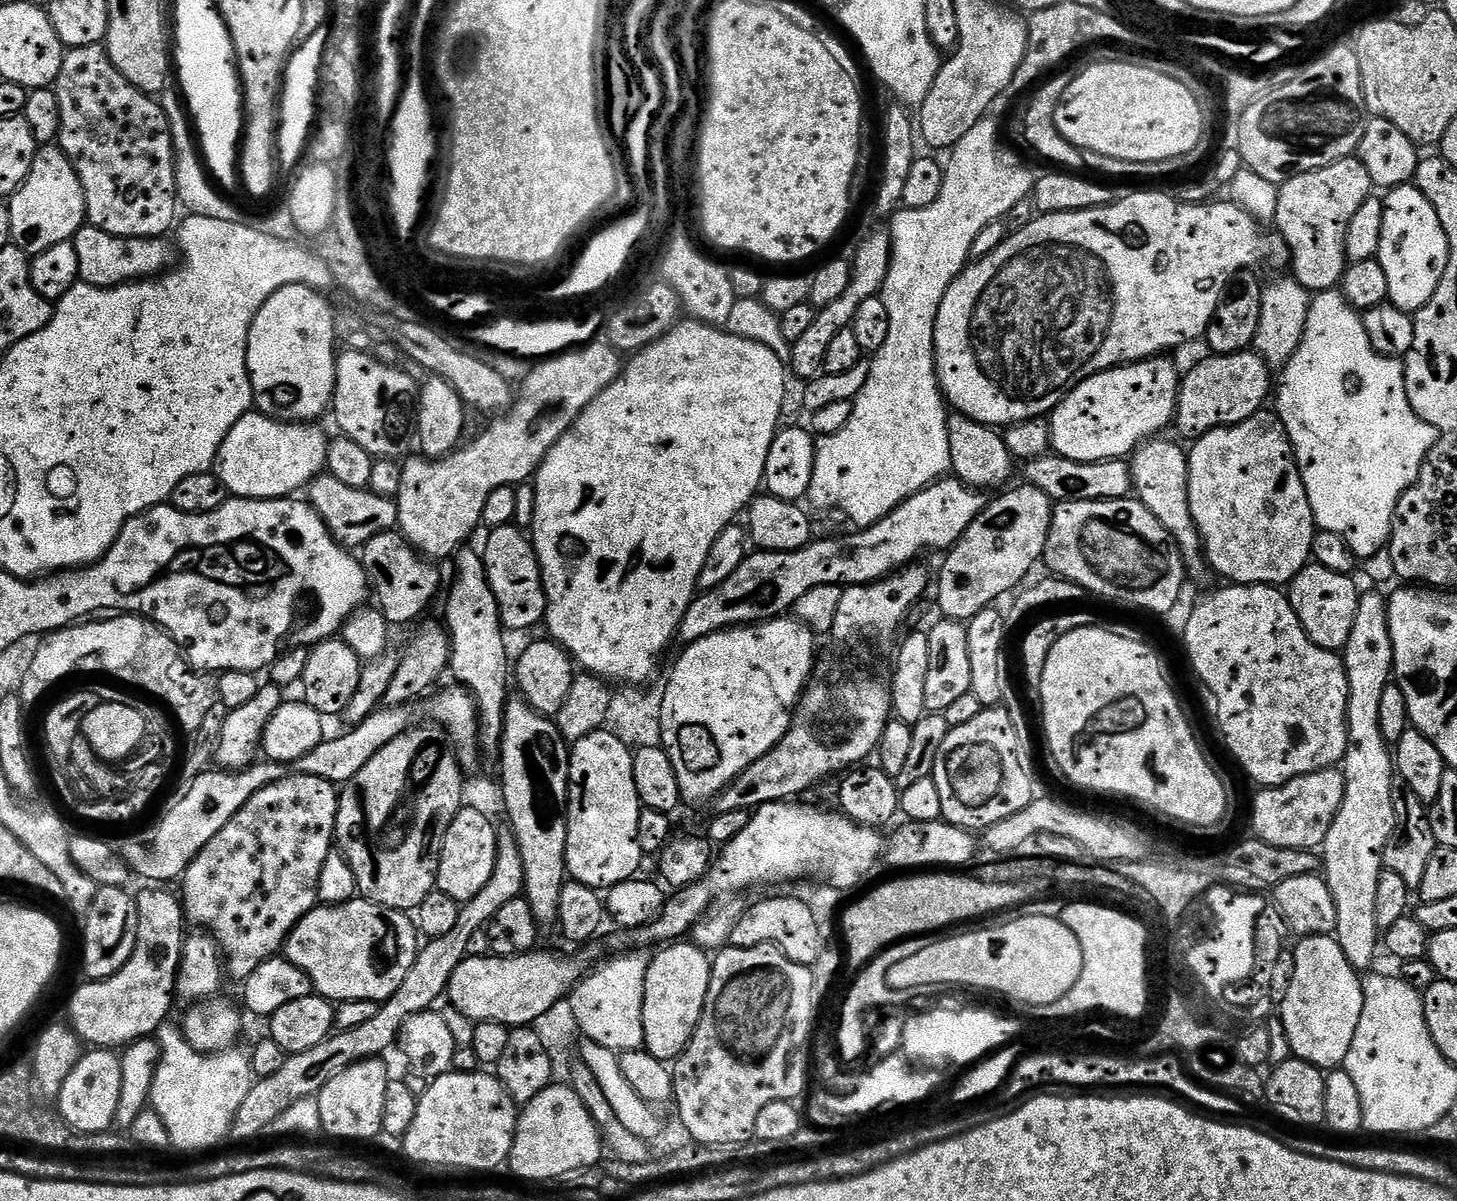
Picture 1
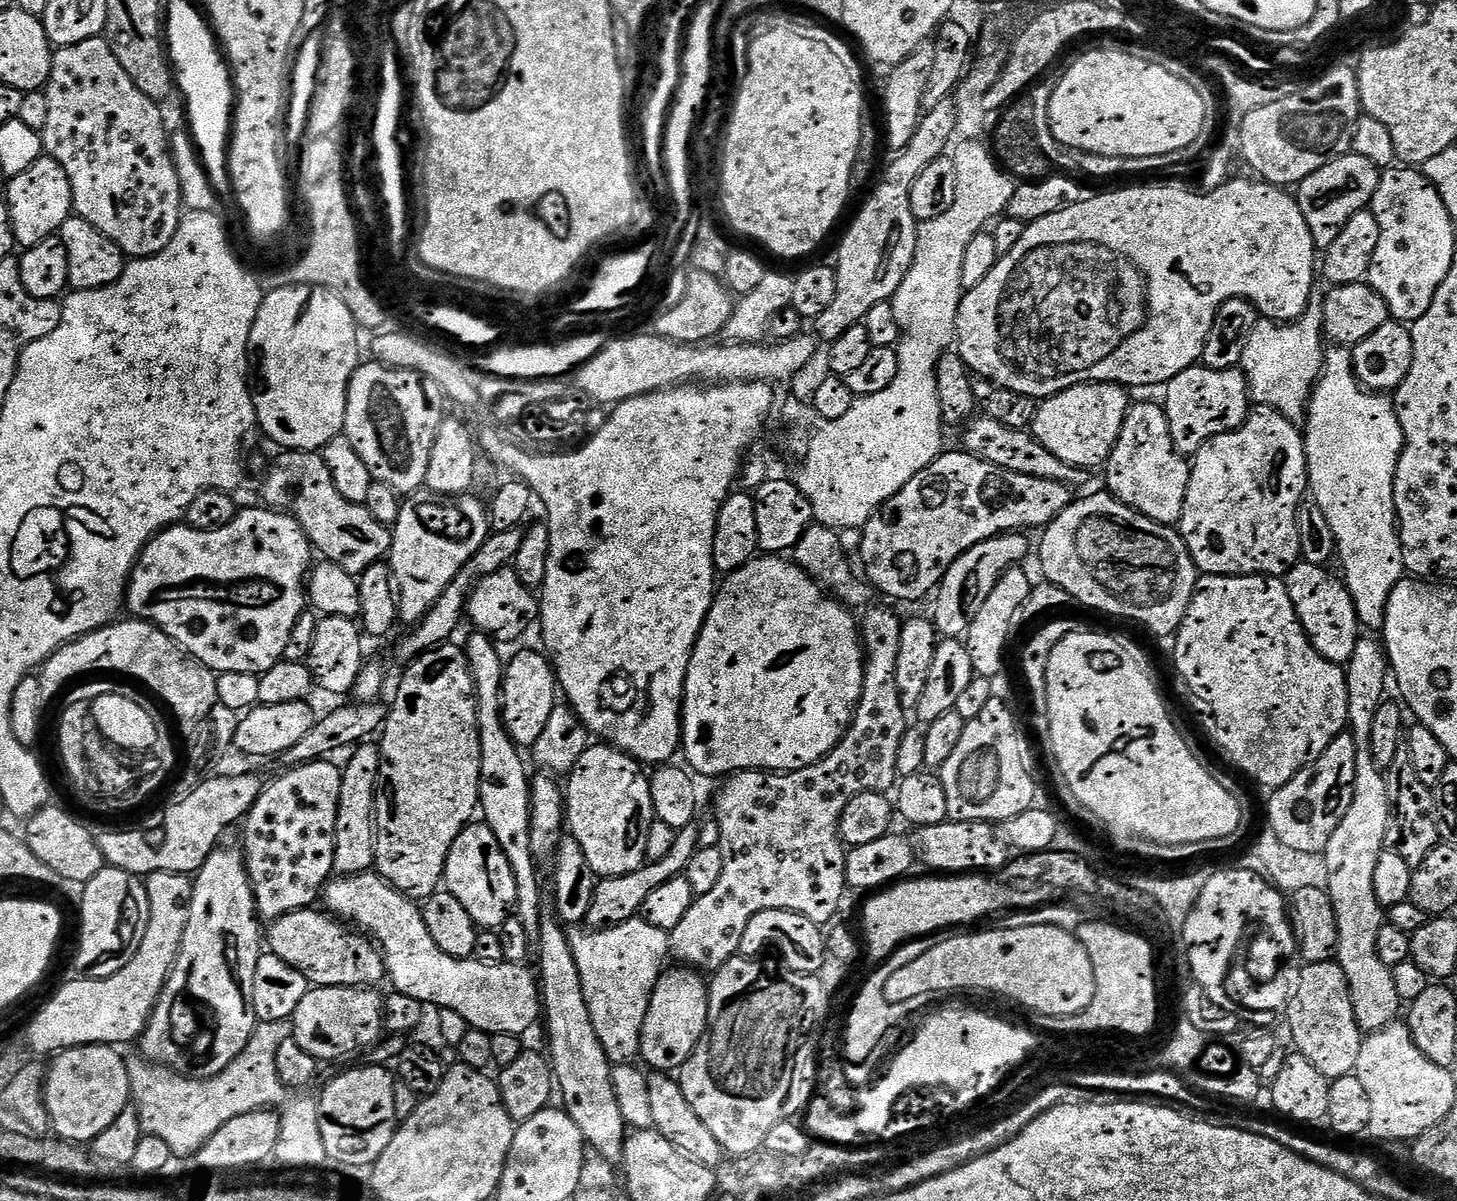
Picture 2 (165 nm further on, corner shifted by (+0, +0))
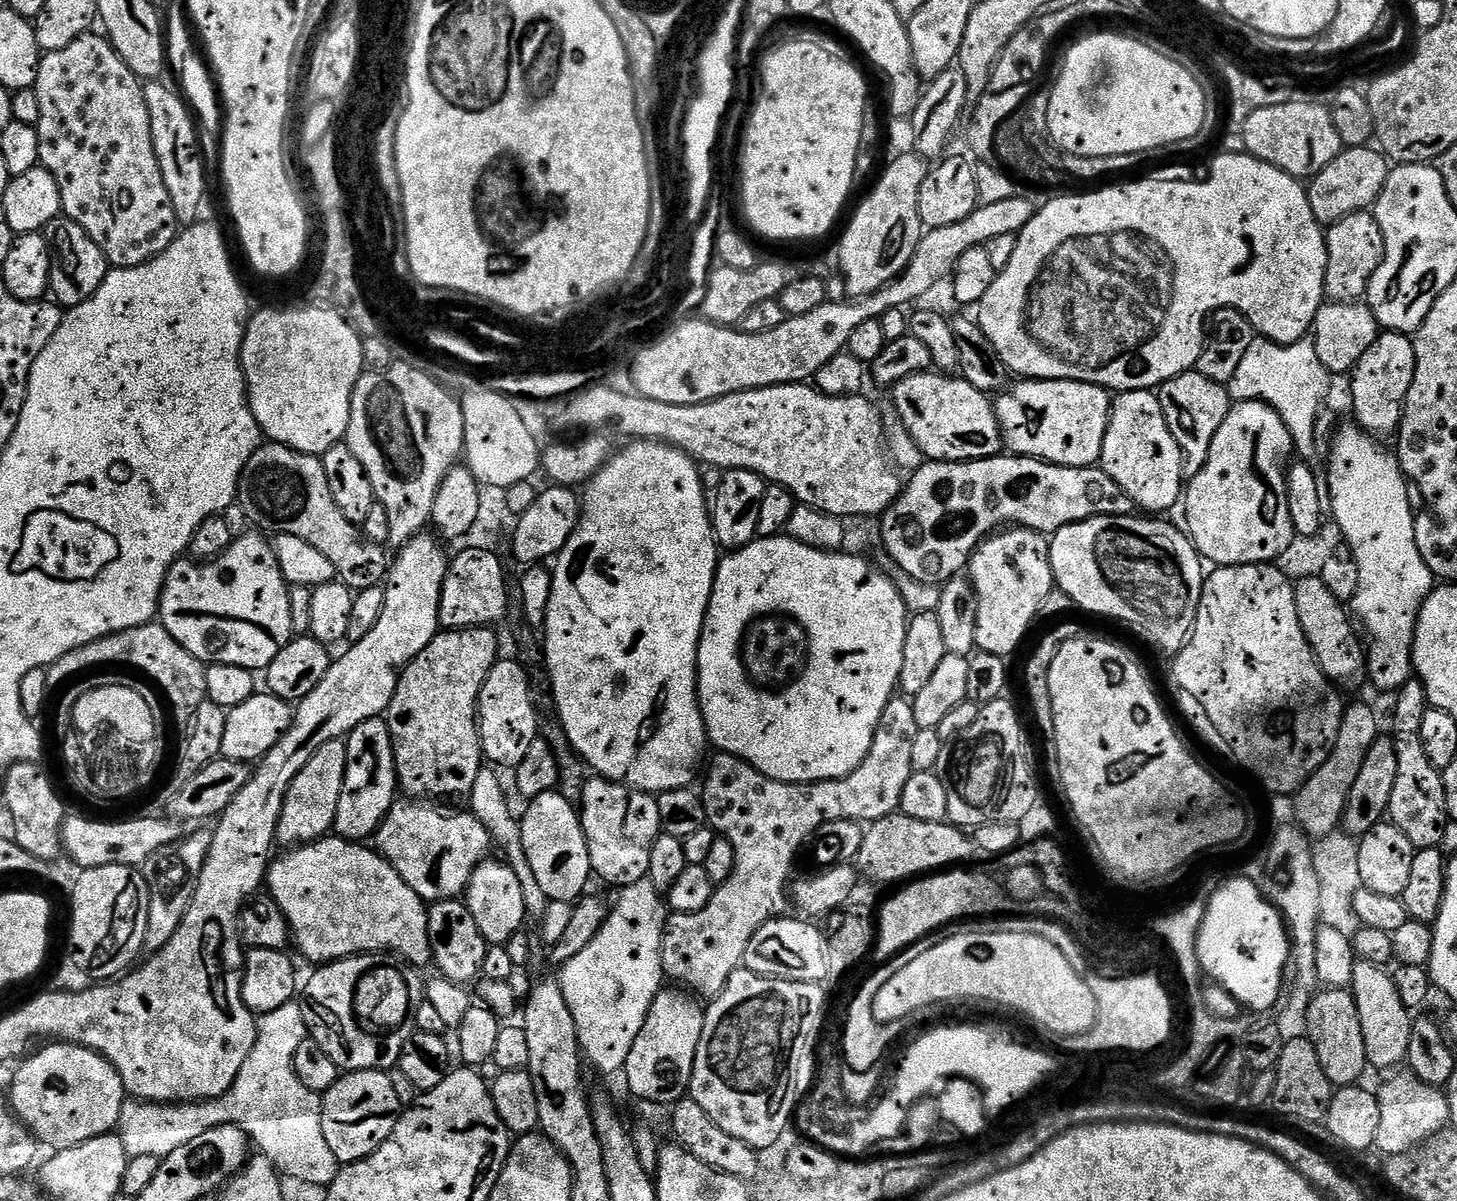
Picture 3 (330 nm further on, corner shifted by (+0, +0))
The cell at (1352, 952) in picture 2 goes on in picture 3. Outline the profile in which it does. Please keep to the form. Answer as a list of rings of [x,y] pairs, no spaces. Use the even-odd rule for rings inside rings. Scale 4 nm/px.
[[[1357,960],[1350,989],[1358,1006],[1358,1022],[1362,1022],[1362,1038],[1366,1042],[1366,1058],[1375,1068],[1396,1068],[1408,1058],[1413,1013],[1402,1004],[1392,972]]]

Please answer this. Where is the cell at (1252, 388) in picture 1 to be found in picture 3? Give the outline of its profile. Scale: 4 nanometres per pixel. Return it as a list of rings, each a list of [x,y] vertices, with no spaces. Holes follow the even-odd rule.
[[[1198,371],[1184,372],[1160,385],[1158,389],[1162,414],[1166,414],[1166,426],[1170,426],[1170,434],[1174,434],[1174,442],[1184,455],[1184,474],[1191,478],[1206,466],[1206,458],[1210,454],[1210,442],[1214,442],[1214,434],[1218,434],[1218,426],[1226,422],[1226,414],[1233,406],[1233,399],[1227,387],[1218,382],[1210,382]]]

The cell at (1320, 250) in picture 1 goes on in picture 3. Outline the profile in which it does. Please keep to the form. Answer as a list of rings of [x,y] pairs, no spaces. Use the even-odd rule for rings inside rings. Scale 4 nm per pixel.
[[[1375,147],[1344,148],[1317,176],[1311,177],[1307,185],[1310,210],[1322,226],[1337,224],[1355,212],[1371,209],[1380,197],[1382,186],[1390,171],[1390,161]]]

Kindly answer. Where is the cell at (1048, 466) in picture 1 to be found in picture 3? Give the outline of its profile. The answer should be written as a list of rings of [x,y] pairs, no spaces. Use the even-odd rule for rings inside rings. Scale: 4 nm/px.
[[[939,370],[919,372],[892,385],[890,395],[900,415],[899,423],[919,446],[921,457],[929,461],[963,464],[966,460],[985,460],[1001,455],[1005,447],[993,401],[963,378]]]

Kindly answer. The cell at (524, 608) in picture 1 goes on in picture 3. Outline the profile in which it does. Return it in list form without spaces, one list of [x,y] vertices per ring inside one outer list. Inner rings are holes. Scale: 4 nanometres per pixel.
[[[469,546],[465,552],[451,557],[448,573],[442,586],[440,599],[440,627],[444,630],[457,628],[479,628],[481,626],[496,626],[496,623],[508,612],[508,584],[504,581],[504,568],[496,557],[495,551],[487,548]]]

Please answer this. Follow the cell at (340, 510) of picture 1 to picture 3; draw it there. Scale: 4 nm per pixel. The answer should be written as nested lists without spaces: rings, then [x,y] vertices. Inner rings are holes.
[[[261,443],[260,449],[250,458],[250,462],[246,462],[240,475],[238,508],[248,515],[248,520],[252,523],[249,525],[257,529],[267,530],[272,534],[280,533],[302,538],[302,542],[310,542],[310,546],[314,546],[314,550],[320,551],[329,560],[330,566],[334,566],[340,583],[348,588],[353,590],[379,588],[388,575],[390,556],[384,553],[385,545],[374,542],[365,534],[361,525],[350,522],[350,518],[346,518],[346,514],[338,510],[338,502],[334,502],[334,494],[330,494],[330,485],[326,482],[326,470],[322,470],[320,456],[299,452],[285,444]]]

